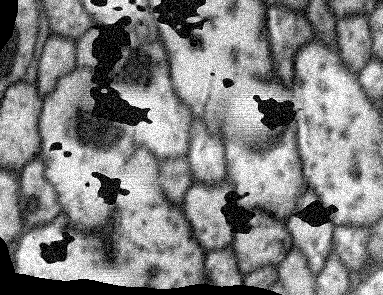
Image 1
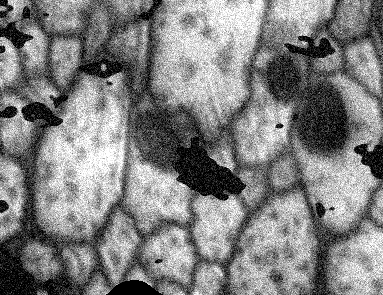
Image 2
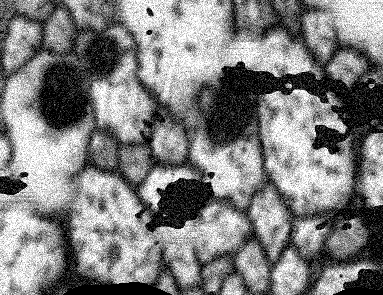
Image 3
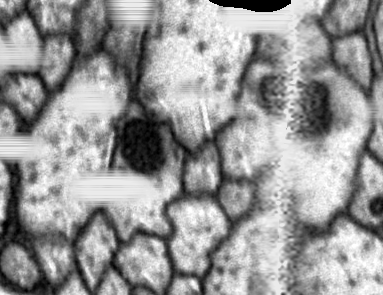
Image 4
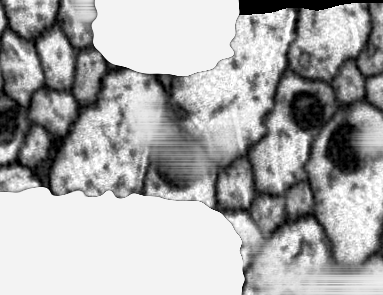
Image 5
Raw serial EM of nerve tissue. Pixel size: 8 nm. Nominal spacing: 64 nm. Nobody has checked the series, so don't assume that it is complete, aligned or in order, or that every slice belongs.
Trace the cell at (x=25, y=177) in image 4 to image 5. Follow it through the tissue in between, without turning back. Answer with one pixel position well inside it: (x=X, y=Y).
(x=98, y=179)

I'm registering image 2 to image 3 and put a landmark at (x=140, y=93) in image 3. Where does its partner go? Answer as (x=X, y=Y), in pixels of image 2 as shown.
(x=245, y=113)

